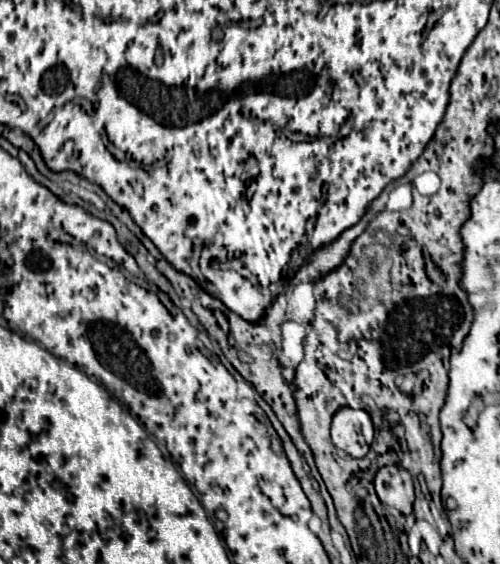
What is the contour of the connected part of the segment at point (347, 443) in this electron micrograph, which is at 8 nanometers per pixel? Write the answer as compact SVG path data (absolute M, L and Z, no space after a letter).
M342 408L332 420L332 442L350 458L364 458L370 450L374 426L364 410Z

